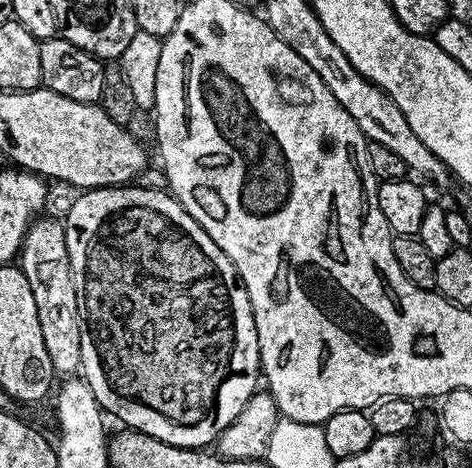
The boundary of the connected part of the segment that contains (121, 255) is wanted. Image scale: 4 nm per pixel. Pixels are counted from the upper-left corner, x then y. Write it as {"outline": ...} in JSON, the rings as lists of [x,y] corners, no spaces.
{"outline":[[[108,186],[80,191],[63,224],[65,246],[69,250],[69,266],[77,290],[77,306],[81,318],[81,376],[92,388],[102,411],[107,414],[112,412],[123,423],[120,425],[136,432],[144,432],[178,448],[203,450],[214,445],[219,435],[233,422],[233,418],[241,414],[247,397],[260,387],[261,369],[255,315],[247,289],[237,275],[236,265],[223,253],[221,246],[217,246],[217,242],[209,238],[204,228],[179,205],[170,191],[158,192],[155,188],[135,187]]]}

